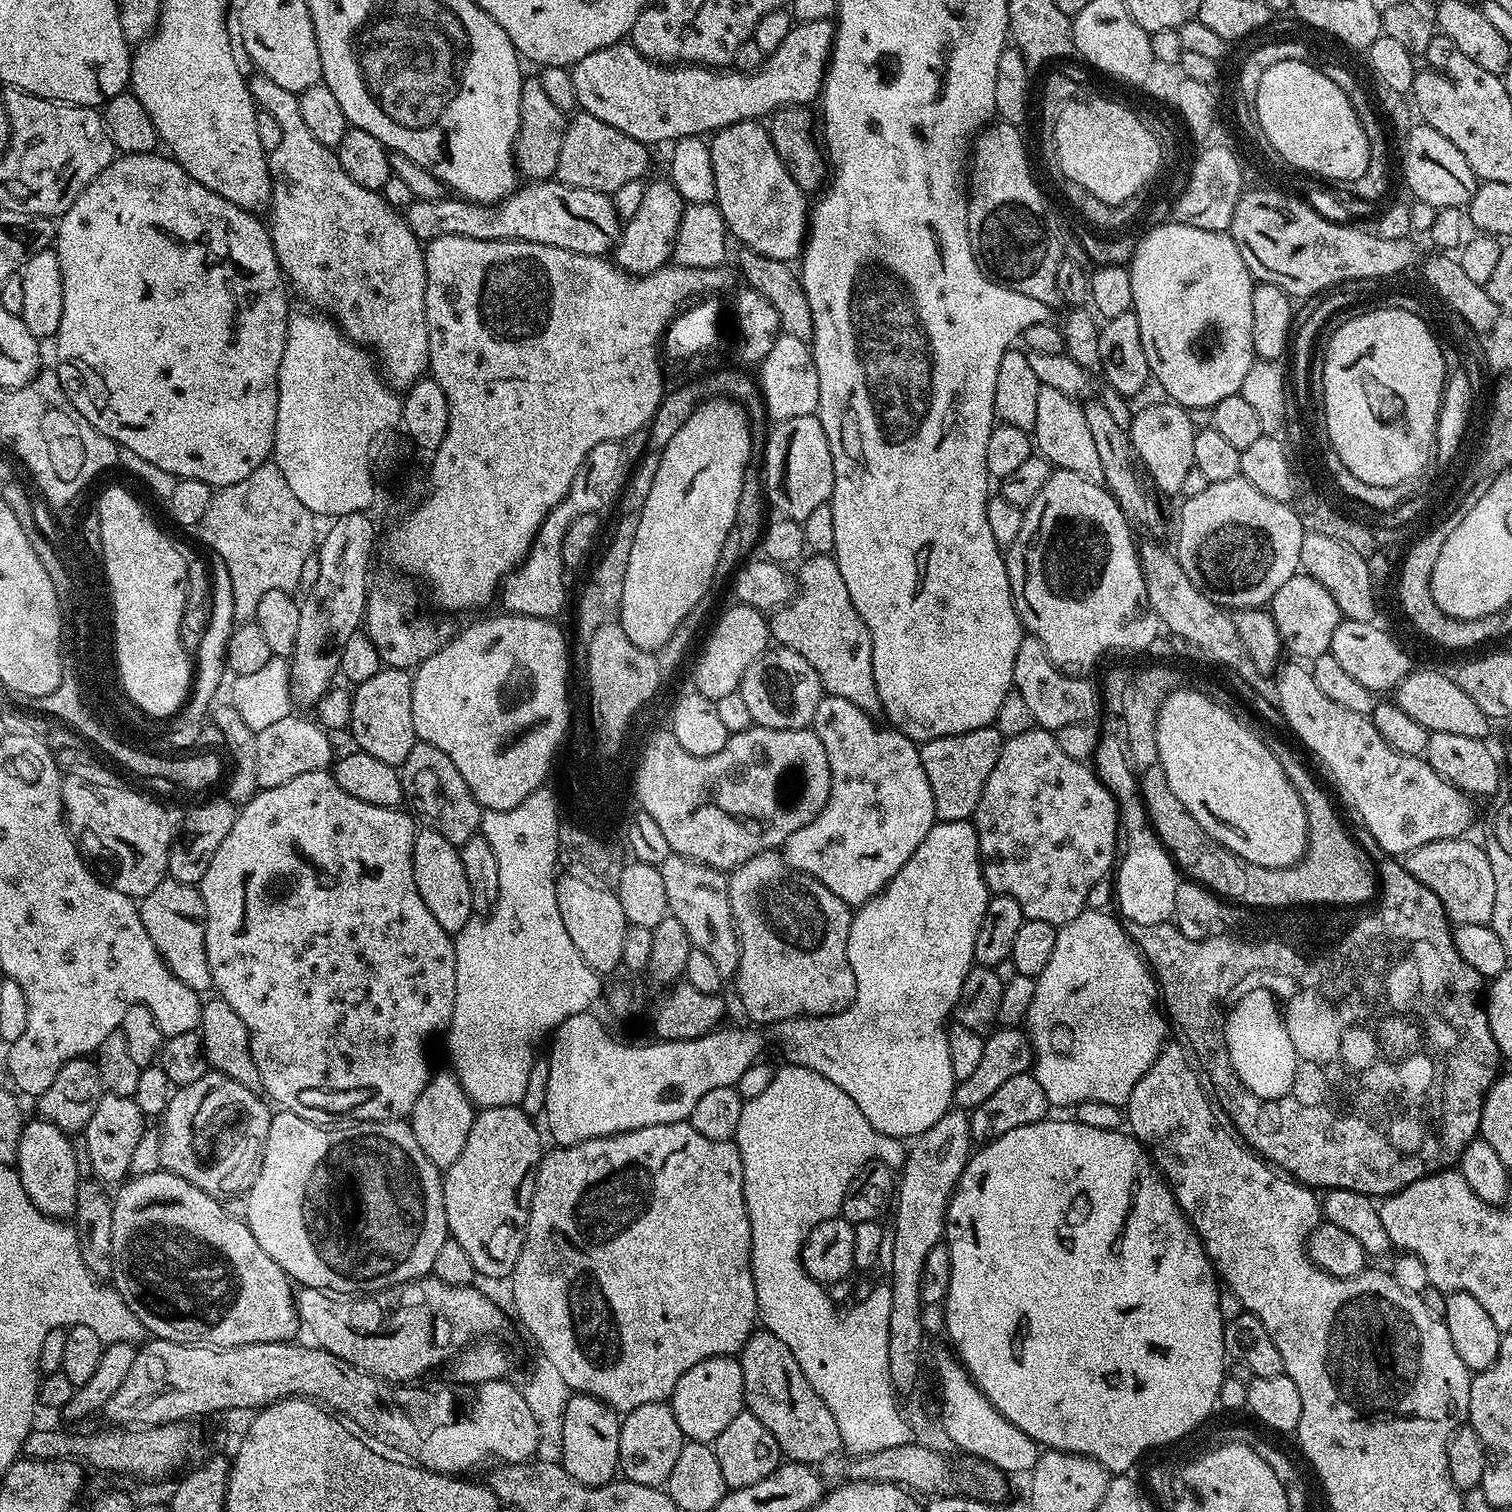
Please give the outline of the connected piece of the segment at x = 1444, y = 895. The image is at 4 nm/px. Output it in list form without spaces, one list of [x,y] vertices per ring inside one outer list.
[[[1465,837],[1442,839],[1407,853],[1404,865],[1417,883],[1434,890],[1453,925],[1491,923],[1496,889],[1490,860],[1486,857],[1483,845],[1474,844]]]

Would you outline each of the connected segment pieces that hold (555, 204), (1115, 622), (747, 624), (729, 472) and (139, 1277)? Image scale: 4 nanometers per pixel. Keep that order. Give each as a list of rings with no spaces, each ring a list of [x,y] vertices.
[[[555,178],[528,182],[497,204],[476,204],[463,198],[413,199],[406,219],[416,239],[427,242],[439,236],[465,236],[479,240],[525,240],[558,246],[587,256],[604,256],[615,249],[622,231],[622,217],[606,192],[561,184]]]
[[[1056,468],[1051,478],[1046,482],[1046,486],[1042,486],[1038,498],[1034,498],[1034,502],[1030,502],[1030,506],[1024,509],[1022,530],[1018,530],[1018,538],[1014,538],[1012,545],[1006,549],[1010,590],[1014,598],[1016,612],[1020,615],[1023,631],[1027,635],[1038,638],[1038,642],[1042,642],[1042,646],[1046,646],[1046,654],[1050,658],[1050,662],[1054,662],[1057,670],[1066,673],[1067,676],[1091,677],[1090,674],[1095,670],[1096,663],[1107,652],[1140,652],[1152,640],[1151,634],[1143,632],[1139,624],[1140,604],[1142,608],[1146,600],[1144,595],[1144,571],[1141,568],[1138,544],[1132,541],[1131,527],[1133,528],[1133,525],[1128,517],[1124,515],[1124,512],[1118,506],[1118,502],[1108,493],[1103,483],[1087,480],[1082,474],[1074,474],[1065,468]]]
[[[739,602],[733,605],[733,608],[728,608],[721,614],[720,621],[713,626],[712,633],[696,660],[695,691],[713,702],[737,691],[746,670],[750,670],[753,662],[770,647],[769,617],[757,608]]]
[[[719,398],[710,399],[699,404],[690,418],[682,423],[678,434],[674,438],[666,442],[659,449],[661,462],[658,463],[658,472],[651,483],[650,492],[646,497],[645,505],[639,510],[638,534],[634,534],[634,542],[630,546],[630,566],[626,566],[626,582],[622,582],[622,602],[620,603],[621,626],[625,631],[625,636],[634,647],[641,648],[644,652],[655,652],[661,649],[669,642],[672,635],[676,634],[676,630],[681,622],[691,612],[697,611],[701,607],[699,605],[704,600],[707,592],[713,591],[712,579],[716,573],[718,566],[718,558],[724,555],[724,543],[736,527],[736,511],[738,510],[739,496],[742,494],[742,488],[745,477],[749,475],[748,463],[754,460],[752,454],[752,425],[748,417],[748,413],[744,409],[742,403],[734,400]]]
[[[161,1170],[154,1174],[125,1179],[115,1189],[112,1213],[114,1214],[114,1234],[112,1235],[110,1284],[120,1295],[120,1299],[126,1302],[126,1306],[130,1306],[130,1310],[136,1315],[138,1322],[142,1322],[144,1329],[153,1337],[179,1344],[199,1344],[210,1348],[237,1348],[258,1342],[288,1342],[295,1337],[292,1335],[296,1331],[301,1331],[300,1317],[296,1313],[294,1288],[288,1276],[280,1269],[278,1262],[274,1262],[274,1258],[270,1258],[270,1254],[266,1254],[266,1250],[262,1250],[262,1246],[258,1246],[258,1238],[254,1238],[247,1223],[243,1219],[226,1214],[226,1210],[223,1209],[222,1203],[217,1197],[198,1190],[198,1186],[186,1182],[186,1178],[178,1178],[172,1172]]]

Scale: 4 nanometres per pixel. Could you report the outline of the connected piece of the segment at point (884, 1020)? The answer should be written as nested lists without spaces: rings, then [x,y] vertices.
[[[959,820],[933,824],[930,834],[922,838],[922,846],[918,846],[918,850],[910,854],[910,862],[906,862],[906,866],[902,866],[902,870],[894,874],[894,878],[876,897],[855,909],[848,935],[848,961],[856,979],[856,996],[852,1000],[852,1005],[841,1012],[836,1012],[833,1016],[795,1016],[771,1025],[772,1040],[780,1047],[781,1054],[785,1056],[783,1059],[787,1063],[814,1070],[814,1074],[822,1074],[822,1078],[834,1082],[838,1090],[846,1090],[846,1094],[854,1098],[854,1106],[858,1106],[858,1110],[866,1114],[866,1122],[870,1122],[870,1126],[874,1126],[874,1130],[882,1134],[897,1138],[915,1138],[930,1130],[930,1126],[934,1126],[934,1122],[938,1122],[938,1118],[942,1118],[942,1114],[946,1114],[954,1104],[954,1093],[958,1082],[950,1066],[950,1046],[946,1025],[958,1002],[962,982],[974,966],[976,958],[974,938],[978,938],[978,926],[982,926],[982,914],[986,914],[989,899],[990,889],[985,884],[984,872],[980,869],[980,847],[975,823]]]

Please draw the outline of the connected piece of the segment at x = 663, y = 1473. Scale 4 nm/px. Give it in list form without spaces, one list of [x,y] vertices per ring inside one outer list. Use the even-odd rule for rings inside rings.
[[[650,1402],[627,1413],[620,1422],[620,1467],[623,1479],[633,1480],[642,1486],[660,1488],[667,1485],[670,1474],[682,1454],[686,1437],[674,1418],[668,1402]]]

